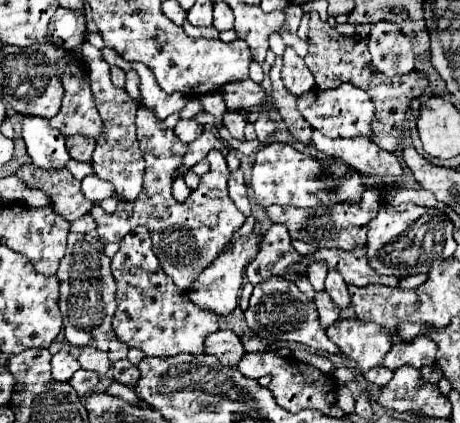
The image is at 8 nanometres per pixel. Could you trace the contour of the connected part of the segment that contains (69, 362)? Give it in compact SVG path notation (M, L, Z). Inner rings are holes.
M57 352L53 354L51 358L51 374L53 374L53 380L57 382L69 382L71 376L79 370L79 362L75 356L71 356L69 352Z

